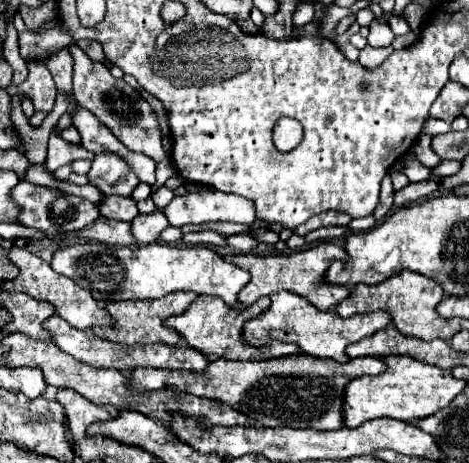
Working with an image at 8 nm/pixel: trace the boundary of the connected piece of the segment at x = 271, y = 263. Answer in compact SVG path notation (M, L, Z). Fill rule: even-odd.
M320 241L318 245L298 251L298 253L290 253L290 255L228 255L224 257L226 261L240 265L240 269L246 269L252 279L250 283L240 291L238 299L242 305L252 305L256 299L264 297L264 295L272 295L278 291L292 291L298 293L302 297L306 297L312 305L316 305L320 311L332 311L338 303L342 303L344 299L348 299L352 295L352 289L346 285L334 285L326 281L326 273L328 267L332 265L332 261L336 259L344 259L346 251L330 241Z

